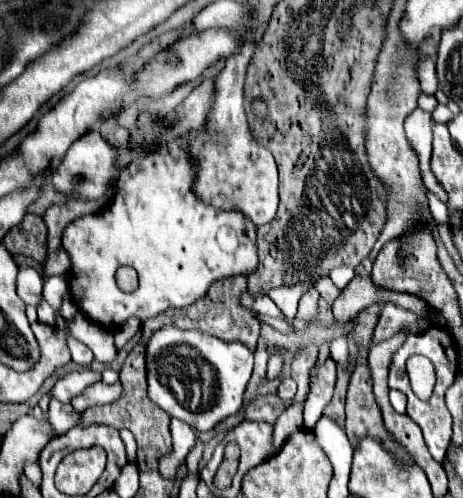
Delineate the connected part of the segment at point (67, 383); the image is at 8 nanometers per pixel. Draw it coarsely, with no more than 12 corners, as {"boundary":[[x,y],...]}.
{"boundary":[[76,371],[64,375],[38,406],[47,412],[50,399],[70,403],[100,373]]}

